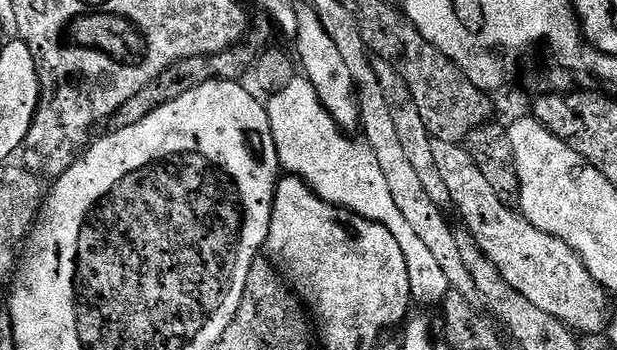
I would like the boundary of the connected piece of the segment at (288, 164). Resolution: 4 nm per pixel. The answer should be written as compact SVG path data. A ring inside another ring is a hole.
M295 77L284 89L270 95L264 106L272 125L279 168L287 176L304 180L324 201L384 225L384 229L400 241L400 253L404 253L408 265L411 300L422 307L437 308L442 304L452 290L448 277L444 277L444 269L440 269L436 257L432 257L432 249L426 248L424 241L416 237L412 225L400 214L370 146L361 138L350 139L354 137L336 125L320 97L316 97L316 89L312 89L304 77Z

